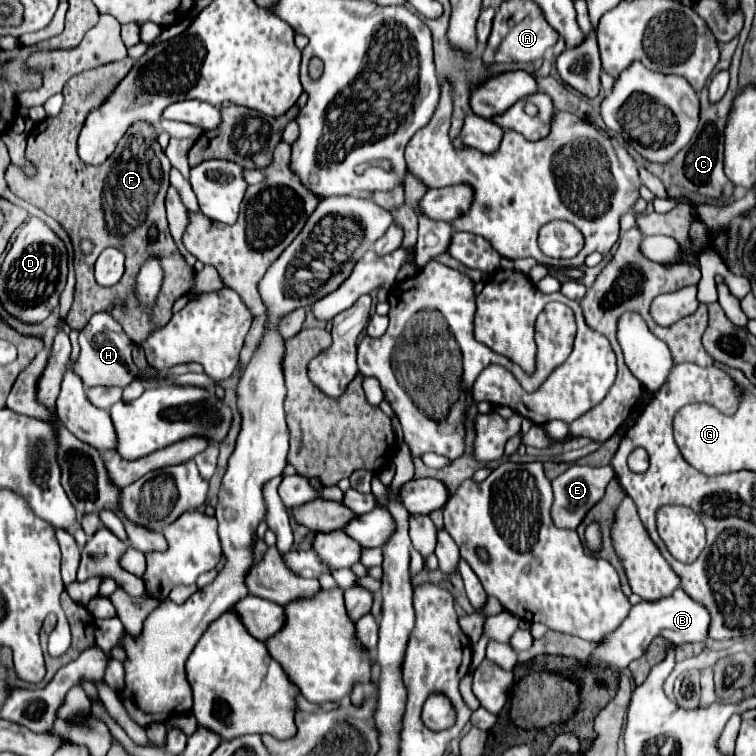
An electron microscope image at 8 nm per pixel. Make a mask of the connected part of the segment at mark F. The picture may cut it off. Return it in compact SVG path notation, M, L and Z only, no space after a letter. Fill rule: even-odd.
M124 58L120 62L110 62L72 76L62 90L64 106L60 114L36 124L36 128L28 134L26 158L36 164L38 176L26 180L16 166L10 166L6 170L6 182L18 198L56 218L72 240L72 246L78 256L74 256L76 292L72 308L66 316L66 324L70 328L82 330L96 312L110 310L110 302L114 298L128 298L128 290L134 286L140 268L152 256L152 252L156 252L156 258L160 260L160 266L164 270L164 280L152 316L136 306L128 306L126 314L120 310L112 310L112 318L122 320L120 326L124 328L132 344L140 346L150 334L150 322L154 326L164 326L172 318L172 304L192 288L194 274L184 262L184 258L178 254L172 236L168 234L164 198L168 190L170 160L156 142L156 128L144 122L132 126L128 134L120 140L112 158L108 158L108 162L100 166L84 164L77 154L77 139L84 124L84 112L96 108L108 96L110 86L106 84L106 80L120 80L124 78L124 74L128 74L130 68L132 60ZM150 226L158 228L158 240L154 244L146 242ZM82 238L94 242L94 250L90 256L82 256L78 250ZM104 248L118 248L126 256L126 272L122 280L110 288L98 286L94 280L94 262Z

